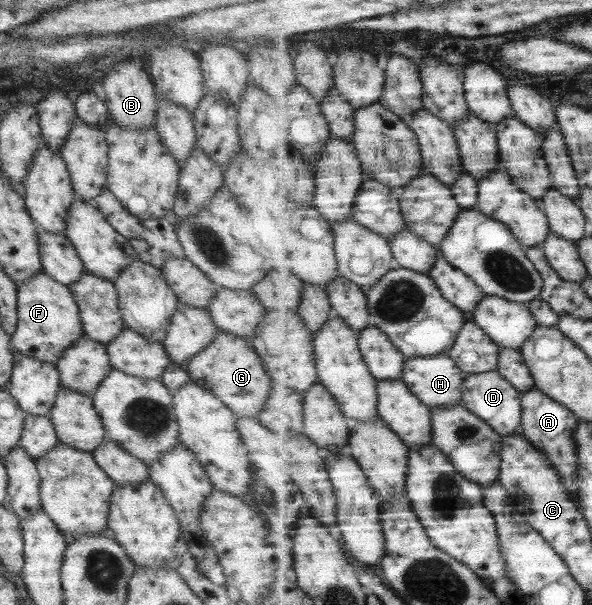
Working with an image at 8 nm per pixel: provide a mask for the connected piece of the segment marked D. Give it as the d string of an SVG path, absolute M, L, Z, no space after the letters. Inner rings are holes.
M491 371L487 374L468 374L466 383L464 383L464 393L464 405L490 423L495 431L501 433L502 437L522 431L524 393L503 377L499 371Z

